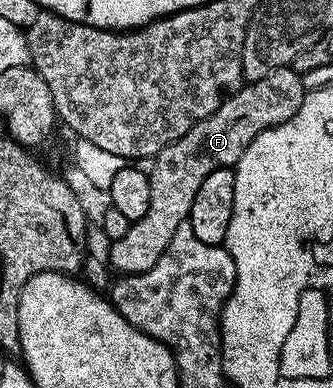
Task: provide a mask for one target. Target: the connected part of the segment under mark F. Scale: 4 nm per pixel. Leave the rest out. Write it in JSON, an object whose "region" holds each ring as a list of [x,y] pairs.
{"region":[[[291,66],[279,67],[258,81],[245,82],[210,117],[198,121],[178,141],[163,147],[155,156],[156,164],[150,175],[150,209],[146,209],[146,217],[126,229],[126,237],[111,240],[108,259],[111,270],[120,275],[137,275],[150,269],[166,253],[166,245],[170,245],[170,237],[174,237],[178,225],[187,220],[202,181],[219,167],[235,168],[258,133],[282,125],[298,113],[305,94],[302,76]]]}

